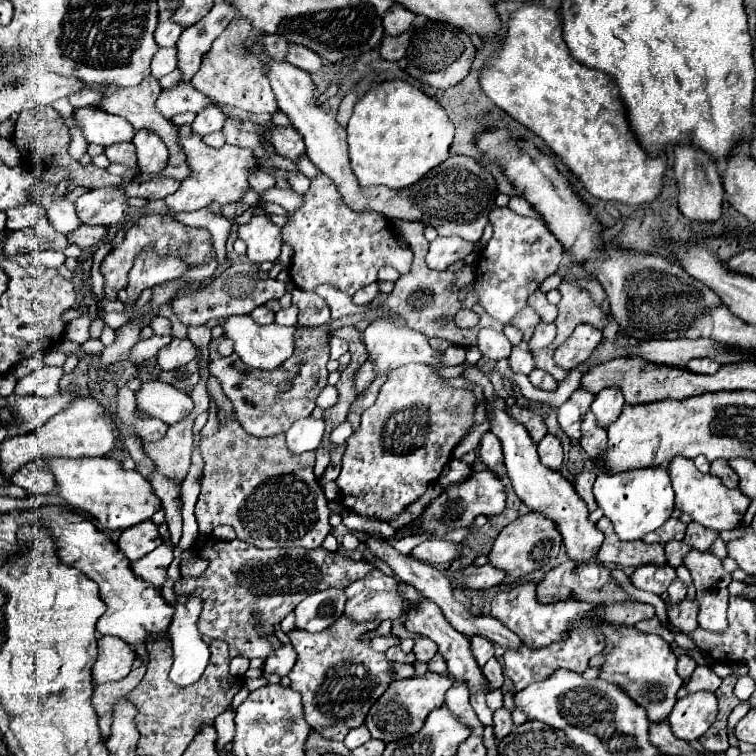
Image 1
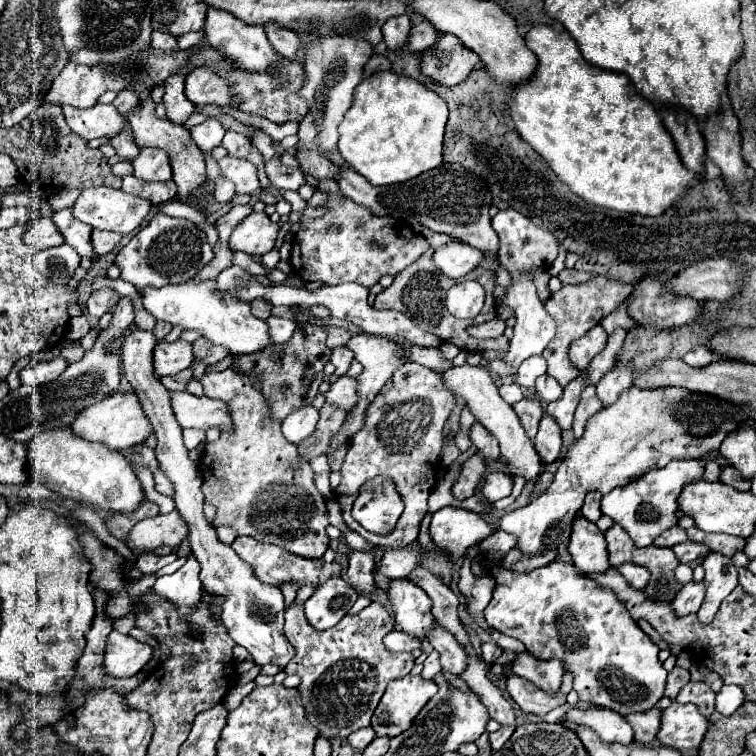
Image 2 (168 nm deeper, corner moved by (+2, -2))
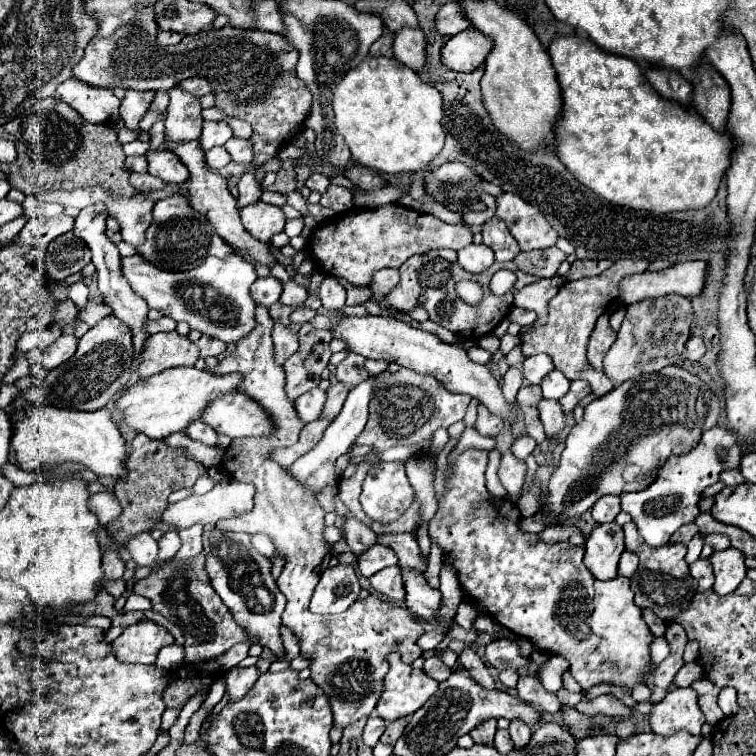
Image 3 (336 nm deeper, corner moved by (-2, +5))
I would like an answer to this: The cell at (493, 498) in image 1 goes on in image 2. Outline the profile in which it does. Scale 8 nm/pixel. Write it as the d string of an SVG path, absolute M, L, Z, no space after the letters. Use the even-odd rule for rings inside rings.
M489 472L487 480L483 482L481 494L489 504L493 504L493 502L509 496L511 490L513 490L513 480L509 478L509 474L505 474L505 472Z

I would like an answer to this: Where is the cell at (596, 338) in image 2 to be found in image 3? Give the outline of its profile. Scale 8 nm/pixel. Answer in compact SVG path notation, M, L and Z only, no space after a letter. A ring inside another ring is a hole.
M601 315L597 319L597 325L591 333L589 339L589 347L587 347L587 361L595 367L595 369L603 369L603 357L611 347L611 341L615 341L615 331L611 335L611 327L609 327L609 315Z

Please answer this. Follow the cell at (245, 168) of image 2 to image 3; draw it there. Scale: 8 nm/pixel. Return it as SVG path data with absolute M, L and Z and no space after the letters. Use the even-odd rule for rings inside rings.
M298 191L285 194L287 204L298 210L303 216L308 216L307 200L304 199Z

